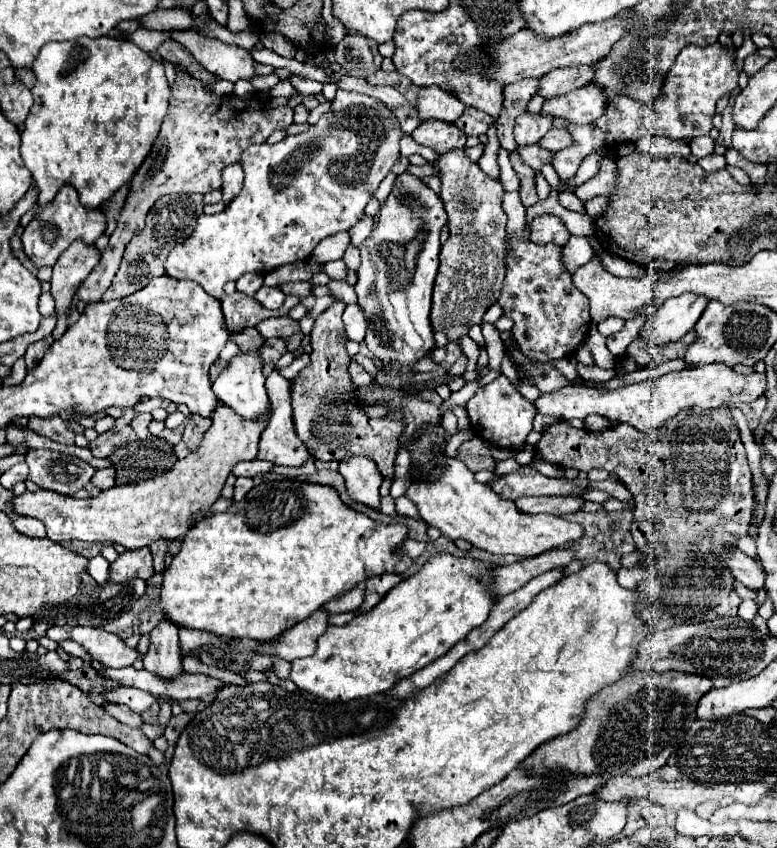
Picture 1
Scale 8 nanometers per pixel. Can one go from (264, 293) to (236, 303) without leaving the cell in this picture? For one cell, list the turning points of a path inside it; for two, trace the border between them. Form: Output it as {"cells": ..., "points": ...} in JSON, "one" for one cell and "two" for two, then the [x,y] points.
{"cells":"two","points":[[254,297],[257,299],[257,302],[259,302],[261,306],[264,306],[265,308],[271,310],[276,310],[279,309],[285,303],[286,296]]}

